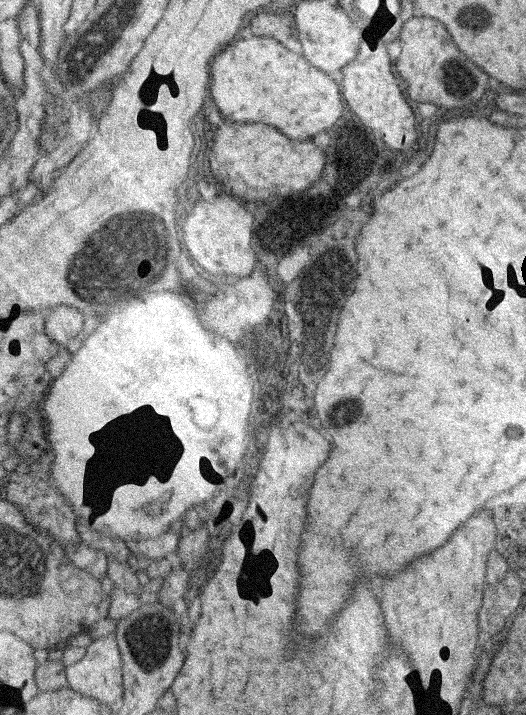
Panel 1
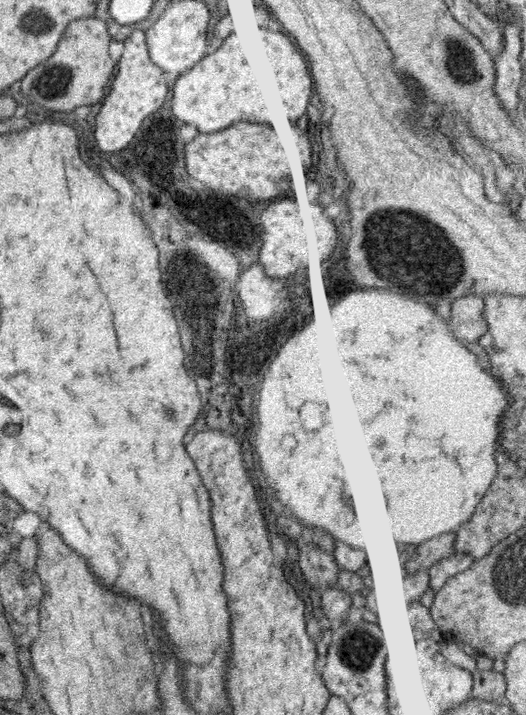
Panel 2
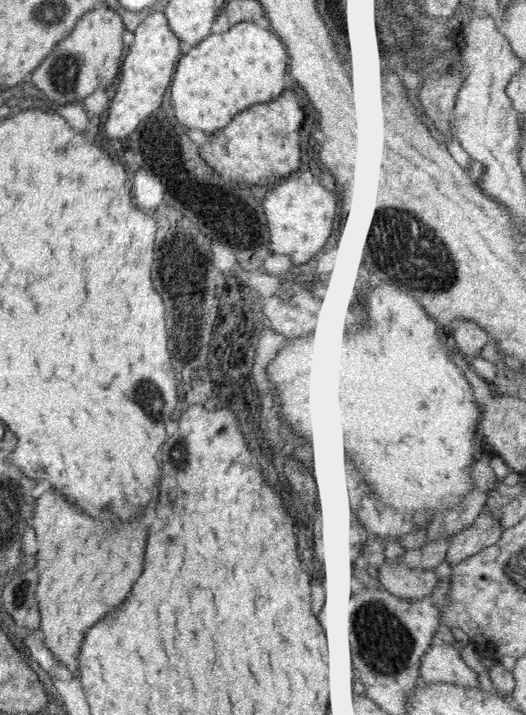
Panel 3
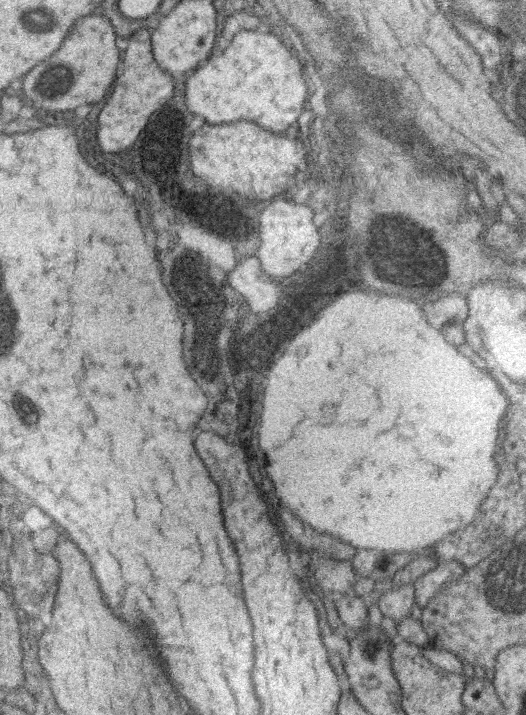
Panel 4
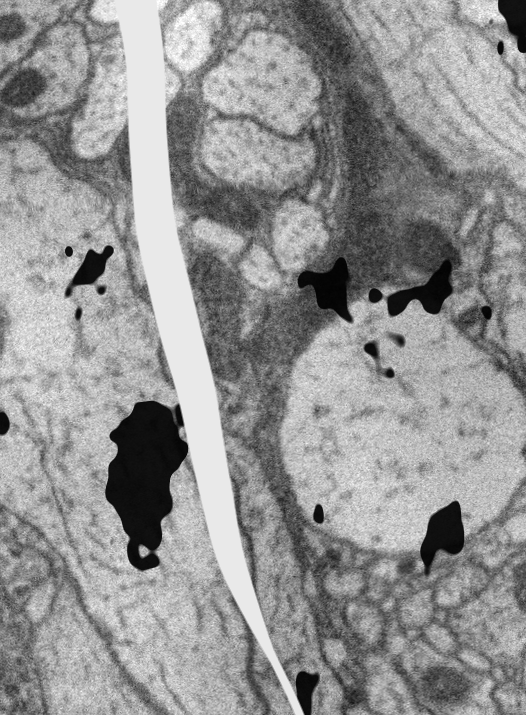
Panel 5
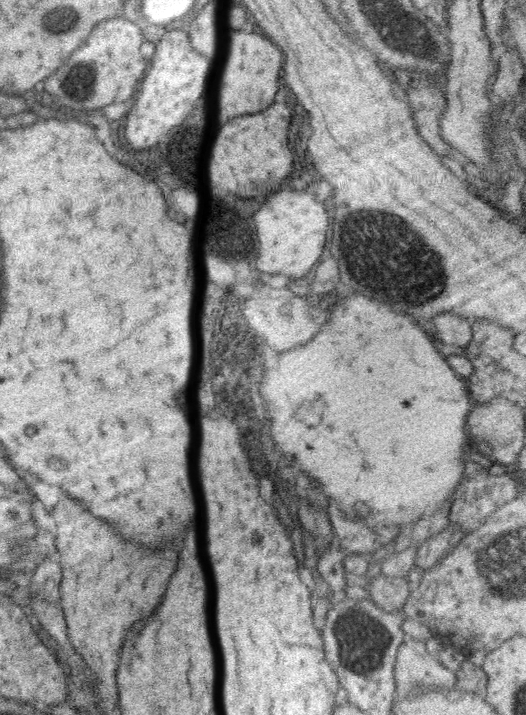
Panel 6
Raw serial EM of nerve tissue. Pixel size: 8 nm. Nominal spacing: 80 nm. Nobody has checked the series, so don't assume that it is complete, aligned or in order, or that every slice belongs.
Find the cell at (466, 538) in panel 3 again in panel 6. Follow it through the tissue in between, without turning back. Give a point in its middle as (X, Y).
(428, 553)

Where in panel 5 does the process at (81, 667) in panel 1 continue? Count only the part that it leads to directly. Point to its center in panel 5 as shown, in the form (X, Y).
(461, 697)

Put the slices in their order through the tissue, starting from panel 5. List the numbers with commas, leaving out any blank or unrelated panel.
5, 4, 2, 1, 6, 3

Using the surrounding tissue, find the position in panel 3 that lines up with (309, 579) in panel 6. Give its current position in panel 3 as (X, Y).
(307, 571)

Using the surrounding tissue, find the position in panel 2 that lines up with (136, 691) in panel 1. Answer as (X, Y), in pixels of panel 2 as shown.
(373, 699)

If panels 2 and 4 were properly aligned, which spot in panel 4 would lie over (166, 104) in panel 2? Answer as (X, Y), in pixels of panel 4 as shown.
(176, 101)

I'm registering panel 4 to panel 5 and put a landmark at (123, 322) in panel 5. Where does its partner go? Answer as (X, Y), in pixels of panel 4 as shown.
(142, 317)

